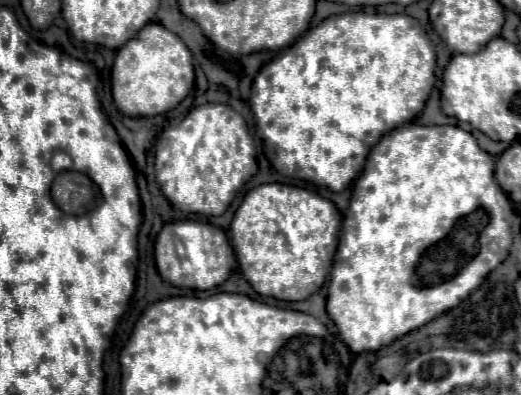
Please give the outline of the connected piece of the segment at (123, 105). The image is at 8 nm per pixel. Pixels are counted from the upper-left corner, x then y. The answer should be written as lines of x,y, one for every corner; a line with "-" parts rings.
149,23
115,57
111,91
117,109
129,117
153,117
177,107
193,89
193,57
185,43
159,23

